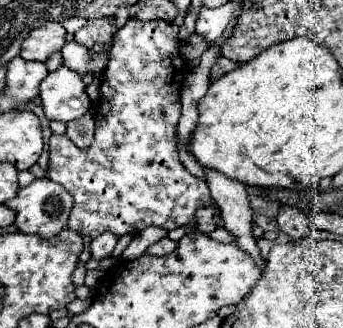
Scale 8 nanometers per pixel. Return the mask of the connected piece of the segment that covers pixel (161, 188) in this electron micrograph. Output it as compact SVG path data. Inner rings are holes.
M130 17L114 37L110 59L102 73L94 143L88 149L80 149L66 135L50 137L48 177L74 197L74 207L68 219L70 229L90 237L98 237L104 231L112 231L120 237L150 225L170 231L184 225L196 225L196 211L204 205L216 205L208 185L188 173L178 157L176 127L182 111L180 87L188 75L186 61L180 55L178 31L180 27L174 21L140 21Z

